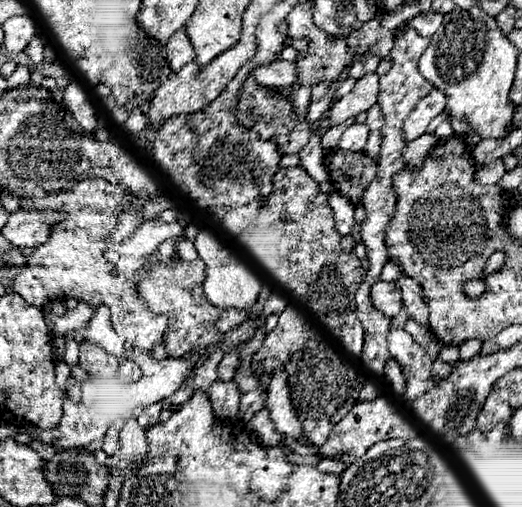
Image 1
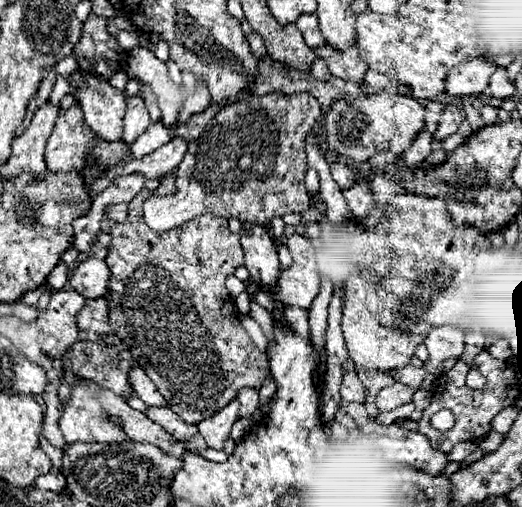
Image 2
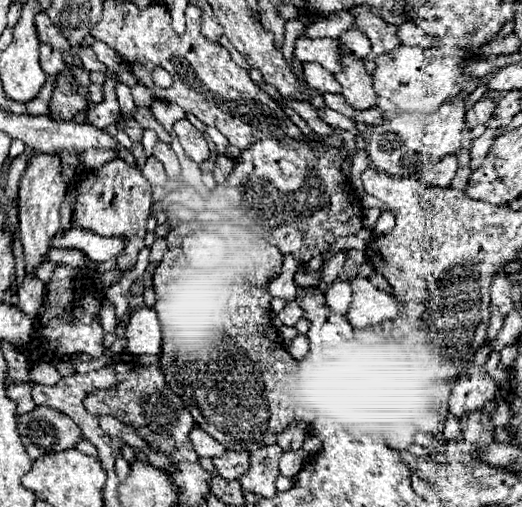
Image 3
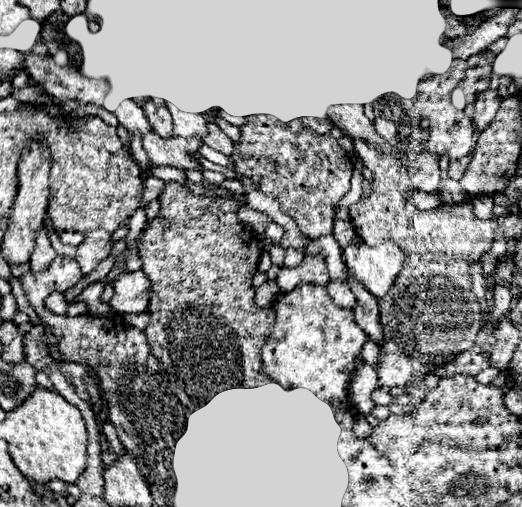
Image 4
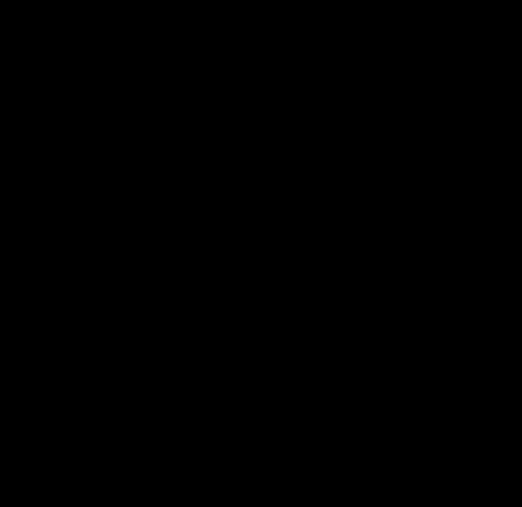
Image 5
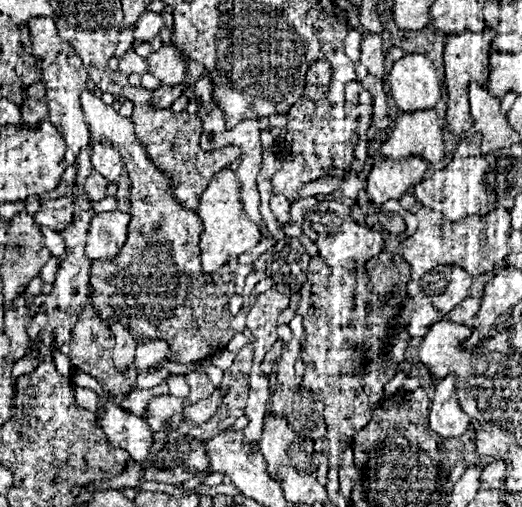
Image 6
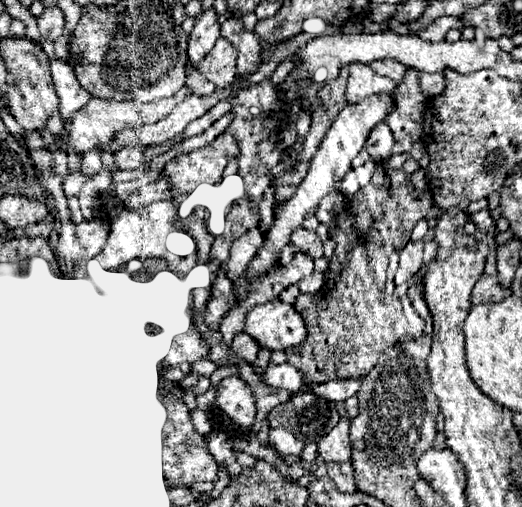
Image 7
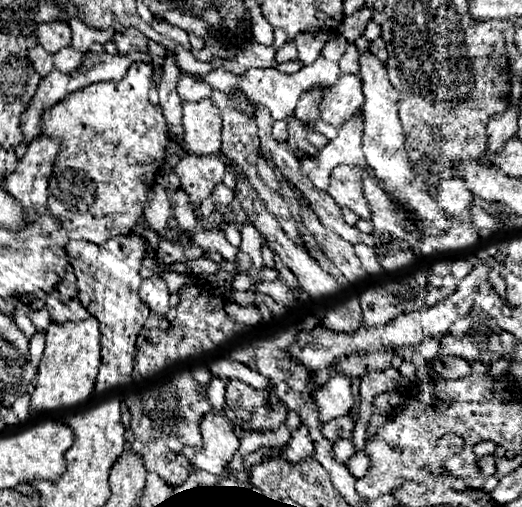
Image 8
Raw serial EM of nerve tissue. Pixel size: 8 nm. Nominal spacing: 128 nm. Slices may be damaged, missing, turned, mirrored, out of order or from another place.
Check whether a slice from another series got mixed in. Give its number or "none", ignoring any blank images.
6

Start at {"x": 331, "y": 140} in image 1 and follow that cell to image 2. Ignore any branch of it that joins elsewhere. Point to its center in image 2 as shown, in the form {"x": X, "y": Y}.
{"x": 151, "y": 101}

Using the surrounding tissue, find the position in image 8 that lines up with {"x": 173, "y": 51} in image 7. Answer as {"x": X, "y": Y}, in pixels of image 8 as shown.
{"x": 401, "y": 70}

